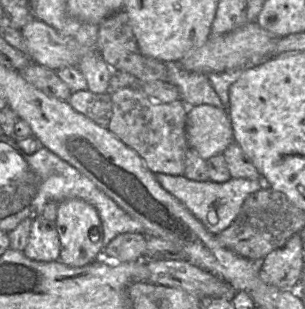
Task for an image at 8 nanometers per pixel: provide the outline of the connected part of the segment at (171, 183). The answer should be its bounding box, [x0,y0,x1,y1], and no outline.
[154,174,266,235]

